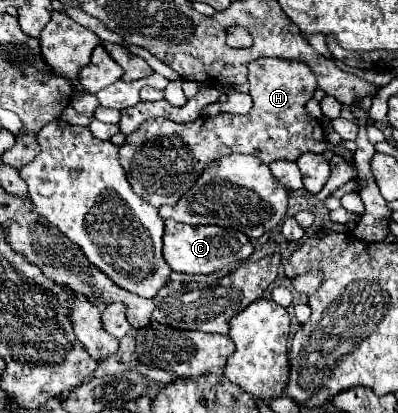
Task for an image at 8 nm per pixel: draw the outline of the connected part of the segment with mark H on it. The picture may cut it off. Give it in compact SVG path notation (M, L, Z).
M272 57L256 59L248 67L248 83L254 99L248 115L220 113L216 117L198 117L190 123L148 119L136 133L128 135L118 155L134 193L154 207L174 205L196 183L208 163L232 153L254 155L264 165L278 159L296 161L306 151L324 153L326 149L352 159L350 151L322 139L320 123L304 109L316 89L316 77L308 65Z

